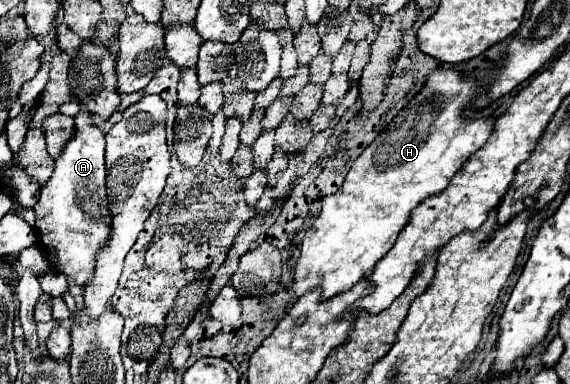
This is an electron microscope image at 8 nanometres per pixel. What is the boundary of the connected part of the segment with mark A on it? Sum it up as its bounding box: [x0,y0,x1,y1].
[34,105,110,285]

